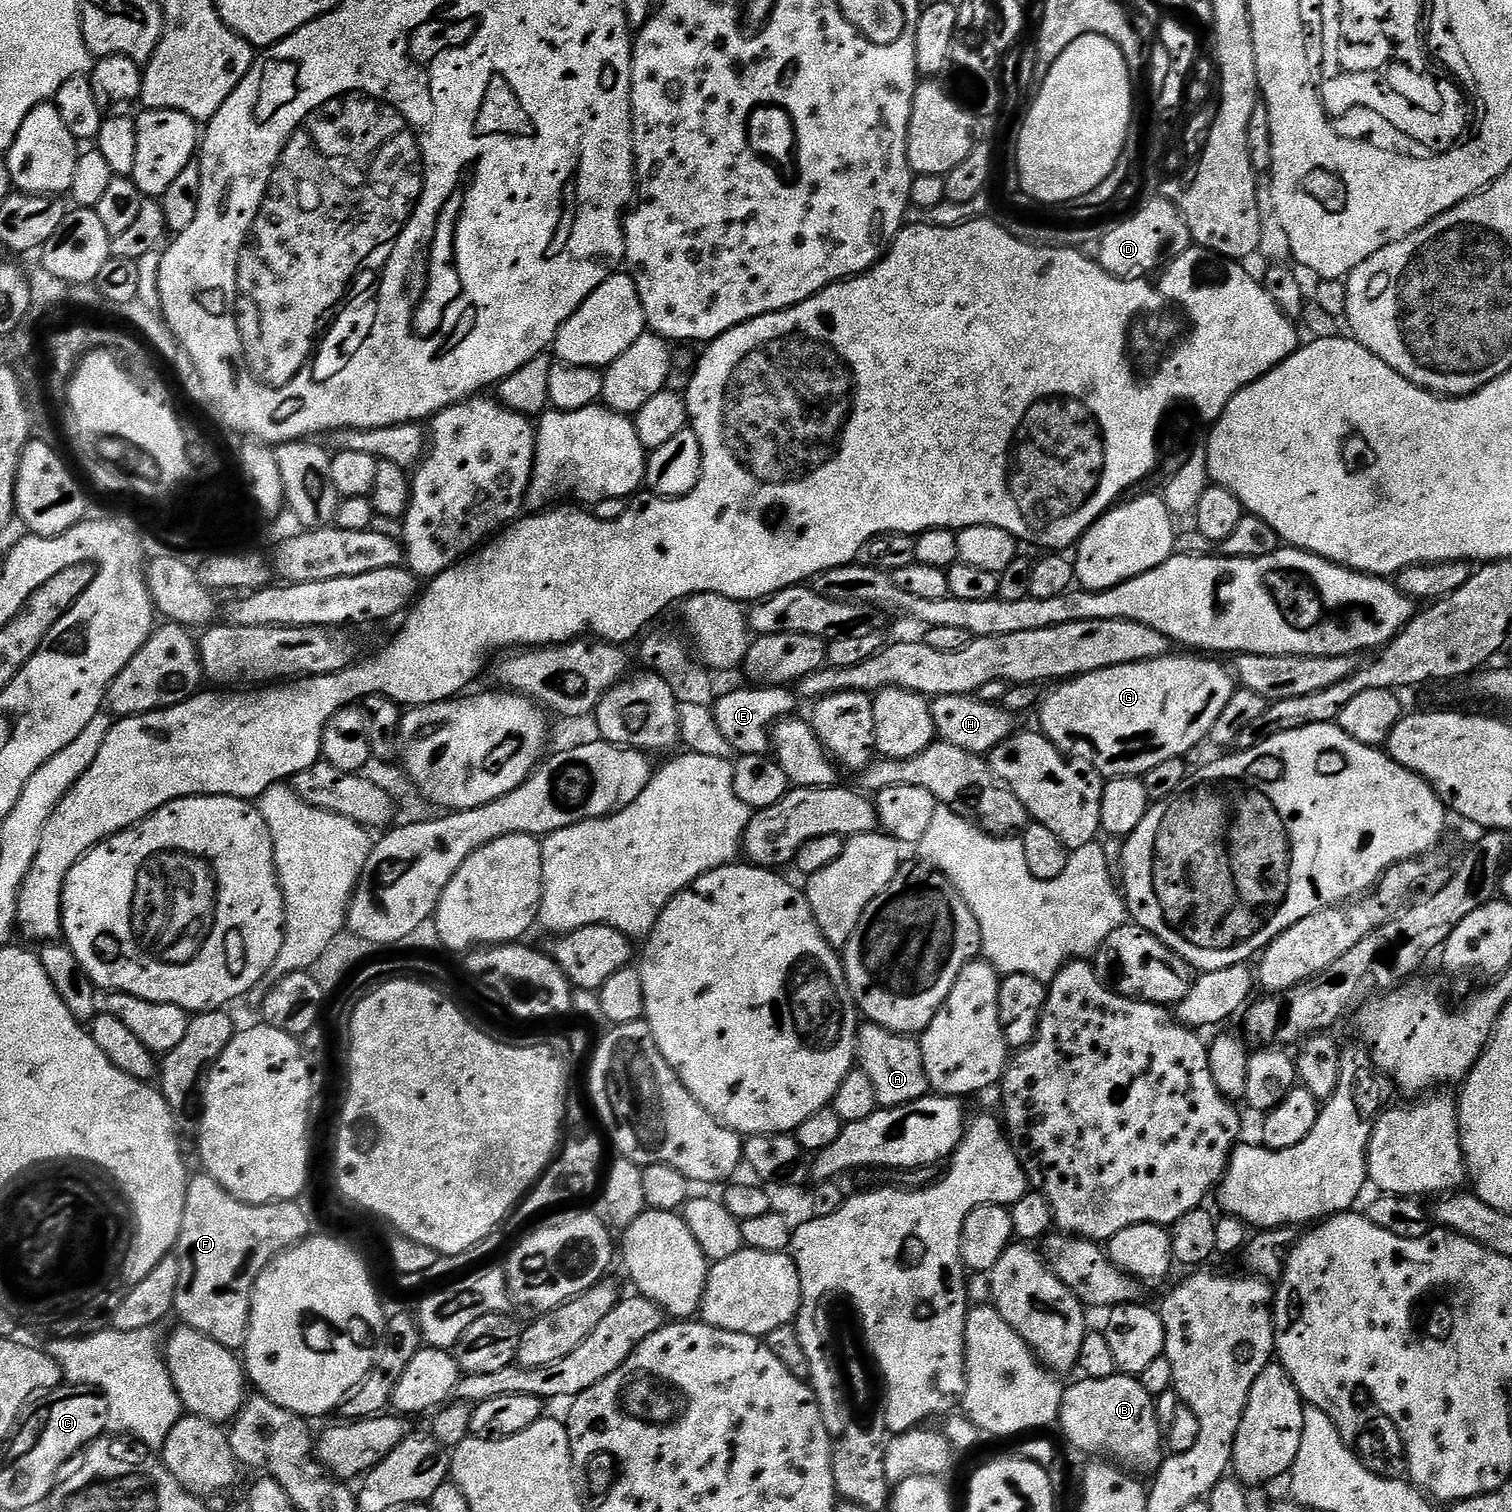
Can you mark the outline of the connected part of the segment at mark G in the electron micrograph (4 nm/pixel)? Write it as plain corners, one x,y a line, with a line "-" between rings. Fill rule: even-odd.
1184,654
1188,656
1159,656
1153,660
1143,660
1137,664
1123,664
1122,666
1110,666
1097,672
1086,672
1082,676
1074,676
1063,682
1057,683
1048,693
1043,693
1042,699
1038,704
1038,713
1040,712
1039,731
1048,737
1049,742
1059,748
1065,756
1078,760
1085,760
1086,763
1092,764
1100,771
1100,775
1105,778
1115,778
1117,776
1138,776
1143,778
1147,772
1154,770
1161,762
1170,762
1187,757
1187,752
1191,748
1196,748
1200,743
1208,740
1208,732
1214,726
1218,714
1222,714
1226,702
1230,702
1234,691
1234,676
1231,671
1228,672
1219,664
1219,659
1209,658
1204,654

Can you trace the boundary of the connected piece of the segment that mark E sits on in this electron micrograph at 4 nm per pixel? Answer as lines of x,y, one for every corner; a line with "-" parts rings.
747,686
748,688
736,688
733,692
728,692
715,697
714,711
718,730
722,732
722,737
730,744
736,754
740,756
766,756
769,755
772,746
772,728
779,720
787,720
793,715
796,708
798,696
791,687
788,686

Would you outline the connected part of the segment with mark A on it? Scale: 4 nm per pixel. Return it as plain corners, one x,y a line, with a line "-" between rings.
864,1022
859,1025
856,1033
856,1059
858,1067
874,1085
874,1094
879,1107
902,1106
906,1102
914,1102
918,1098
929,1095
930,1085
926,1066
922,1062
919,1039
891,1032
877,1024

